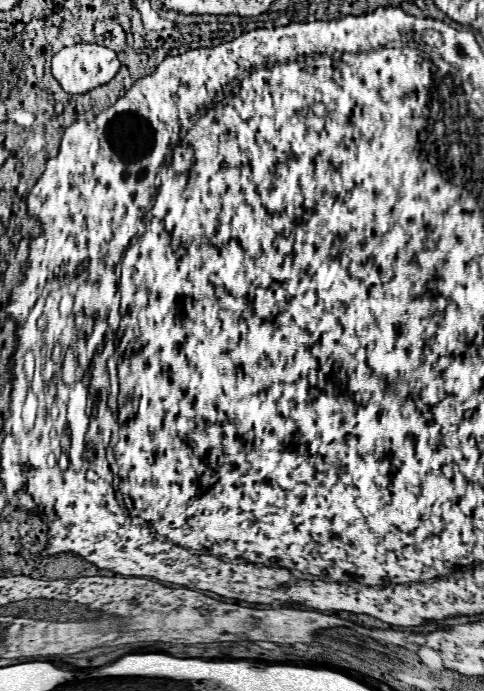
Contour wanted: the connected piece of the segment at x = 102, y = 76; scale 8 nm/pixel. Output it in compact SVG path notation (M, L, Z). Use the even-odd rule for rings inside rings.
M98 44L62 48L52 58L52 74L68 94L86 94L108 84L120 68L116 54Z

